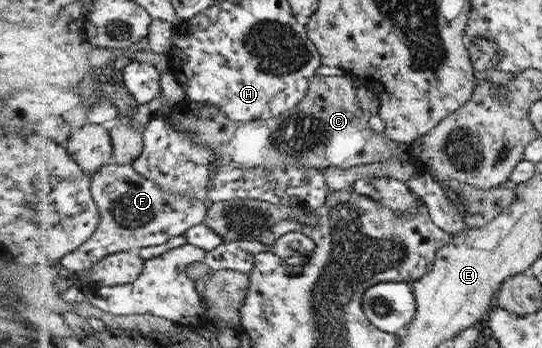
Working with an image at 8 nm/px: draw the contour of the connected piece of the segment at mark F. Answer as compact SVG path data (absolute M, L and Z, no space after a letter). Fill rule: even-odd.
M111 163L106 165L105 168L93 174L92 189L94 190L94 198L98 201L102 213L102 223L96 234L83 245L82 249L70 253L60 261L62 267L79 273L84 270L88 271L96 263L115 253L135 251L136 248L165 245L176 237L186 235L192 227L206 221L210 210L210 204L207 204L207 201L194 199L190 195L180 195L180 193L174 193L174 191L165 191L156 181L141 175L134 164Z

